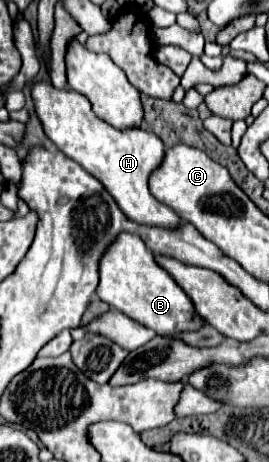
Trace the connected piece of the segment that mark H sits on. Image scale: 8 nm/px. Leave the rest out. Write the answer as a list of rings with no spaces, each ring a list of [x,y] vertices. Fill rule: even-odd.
[[[36,82],[32,86],[32,100],[46,136],[58,150],[98,178],[130,220],[164,228],[176,228],[180,224],[176,212],[156,200],[148,188],[150,172],[160,166],[164,156],[164,144],[154,132],[142,128],[118,130],[92,112],[88,98],[70,88],[58,90],[50,82]]]

